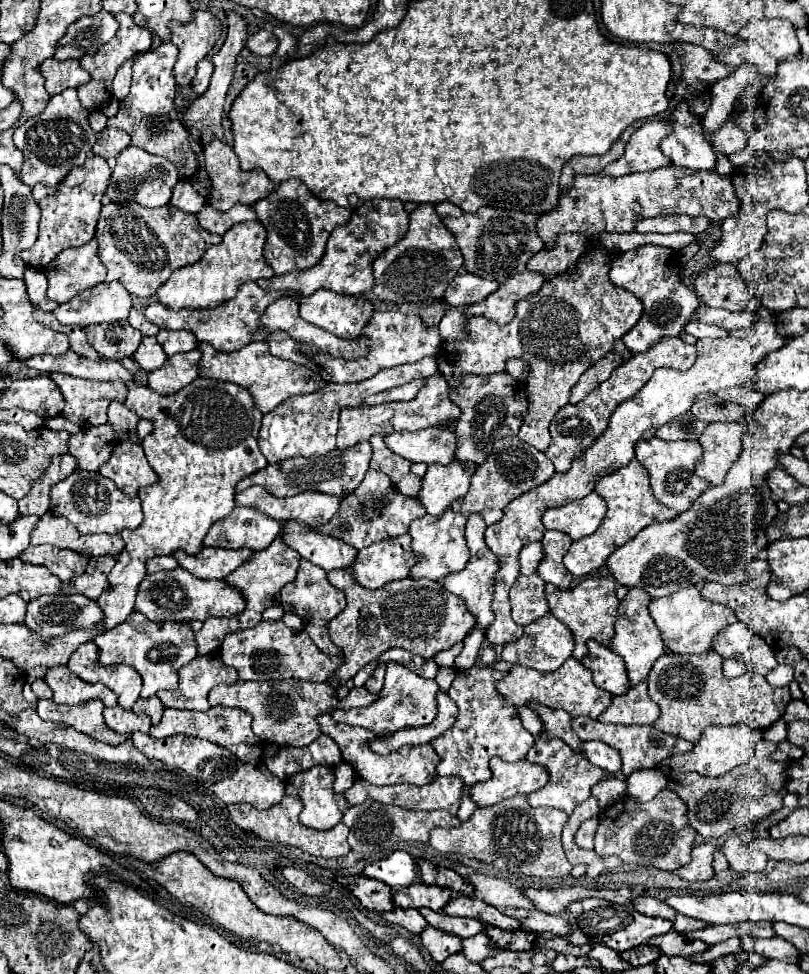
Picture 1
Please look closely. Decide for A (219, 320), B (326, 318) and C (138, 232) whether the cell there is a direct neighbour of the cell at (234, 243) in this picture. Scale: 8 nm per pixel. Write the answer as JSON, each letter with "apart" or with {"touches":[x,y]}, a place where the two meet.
{"A":{"touches":[203,309]},"B":"apart","C":{"touches":[188,265]}}

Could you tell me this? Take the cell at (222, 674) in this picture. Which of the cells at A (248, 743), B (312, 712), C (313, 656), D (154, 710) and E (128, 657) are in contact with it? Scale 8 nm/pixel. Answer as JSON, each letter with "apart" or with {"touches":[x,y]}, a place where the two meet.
{"A":{"touches":[188,709]},"B":{"touches":[217,685]},"C":{"touches":[228,665]},"D":{"touches":[160,701]},"E":{"touches":[177,677]}}

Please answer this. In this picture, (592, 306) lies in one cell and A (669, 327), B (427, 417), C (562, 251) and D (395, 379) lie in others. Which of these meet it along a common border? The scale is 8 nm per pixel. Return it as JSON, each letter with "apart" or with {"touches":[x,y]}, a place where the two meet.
{"A":{"touches":[628,291]},"B":{"touches":[444,378]},"C":{"touches":[577,259]},"D":{"touches":[437,363]}}

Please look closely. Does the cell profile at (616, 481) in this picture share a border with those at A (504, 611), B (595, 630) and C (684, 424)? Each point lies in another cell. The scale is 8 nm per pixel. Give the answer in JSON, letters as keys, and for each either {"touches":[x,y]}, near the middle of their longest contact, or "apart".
{"A":{"touches":[612,472]},"B":{"touches":[591,574]},"C":"apart"}

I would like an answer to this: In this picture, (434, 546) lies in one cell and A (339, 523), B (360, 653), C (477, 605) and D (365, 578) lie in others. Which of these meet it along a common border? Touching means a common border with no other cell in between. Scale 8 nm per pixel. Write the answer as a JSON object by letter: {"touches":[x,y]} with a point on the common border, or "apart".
{"A":{"touches":[414,519]},"B":{"touches":[426,578]},"C":{"touches":[468,551]},"D":{"touches":[413,553]}}

